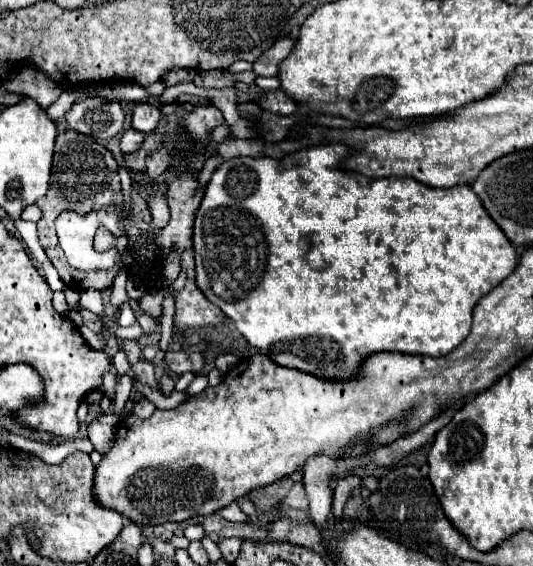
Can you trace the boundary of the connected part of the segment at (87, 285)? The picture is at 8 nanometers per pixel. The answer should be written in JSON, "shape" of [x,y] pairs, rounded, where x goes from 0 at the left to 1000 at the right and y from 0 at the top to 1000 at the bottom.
{"shape":[[[137,228],[114,235],[103,249],[103,277],[99,277],[92,337],[66,362],[73,362],[73,369],[81,373],[77,387],[69,390],[73,429],[88,443],[96,465],[103,468],[103,475],[111,479],[111,486],[126,507],[133,507],[141,514],[163,514],[163,511],[193,514],[193,511],[208,507],[208,500],[220,486],[220,475],[212,475],[212,482],[174,482],[174,486],[144,479],[144,486],[141,486],[137,472],[122,461],[122,451],[114,447],[114,436],[107,436],[107,429],[103,429],[103,408],[99,408],[103,387],[118,373],[141,373],[148,380],[163,380],[174,369],[193,369],[201,362],[223,362],[227,355],[231,355],[231,341],[227,341],[223,309],[220,309],[220,284],[212,281],[208,267],[201,260],[193,260],[189,253],[182,253],[174,242],[152,239]]]}

